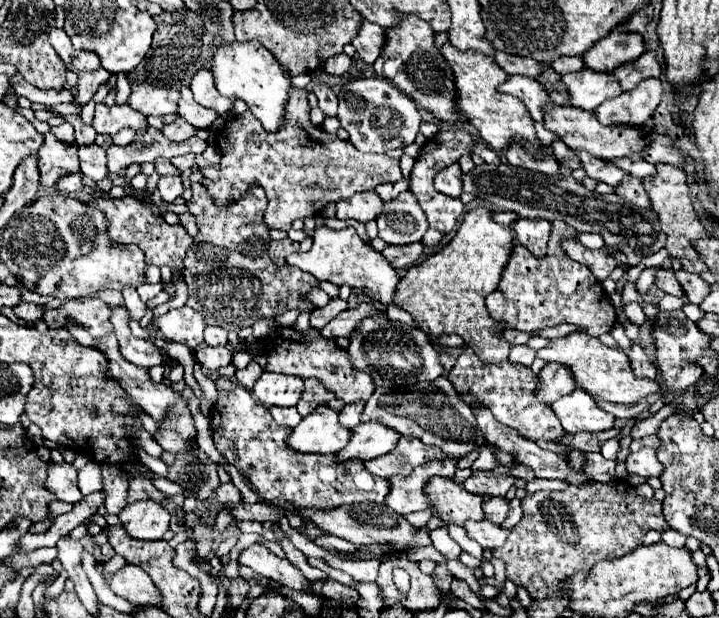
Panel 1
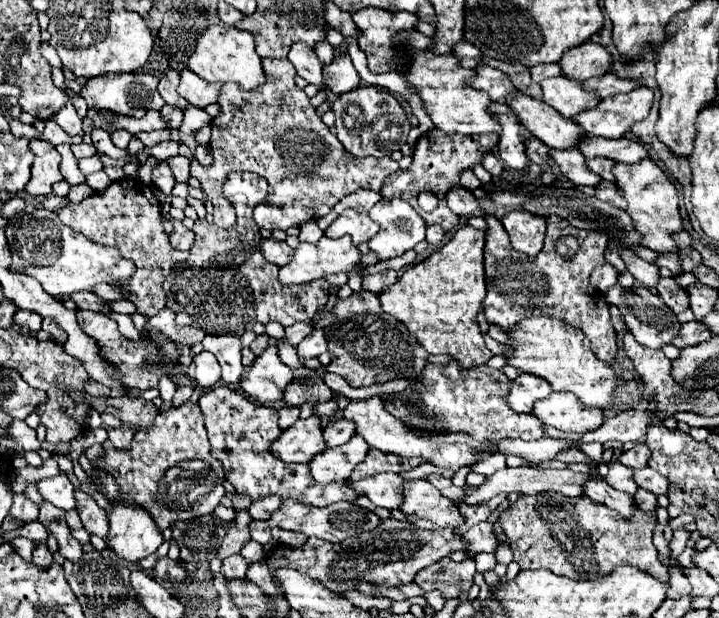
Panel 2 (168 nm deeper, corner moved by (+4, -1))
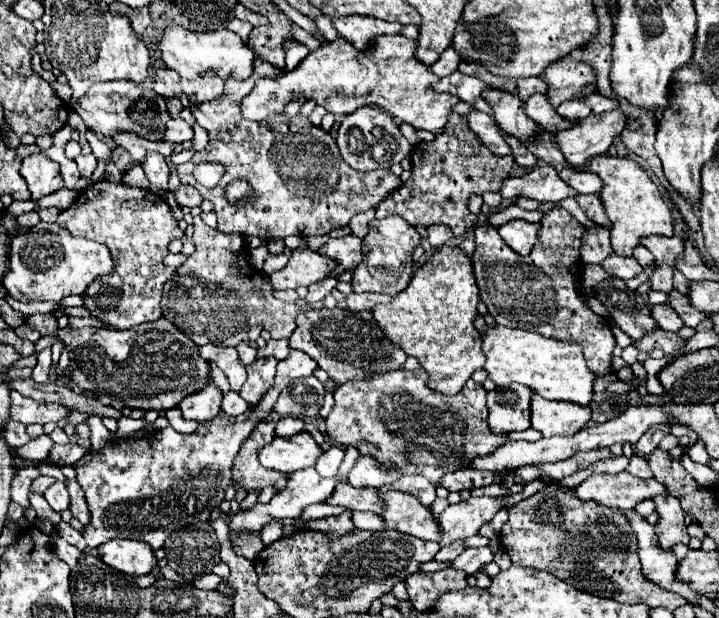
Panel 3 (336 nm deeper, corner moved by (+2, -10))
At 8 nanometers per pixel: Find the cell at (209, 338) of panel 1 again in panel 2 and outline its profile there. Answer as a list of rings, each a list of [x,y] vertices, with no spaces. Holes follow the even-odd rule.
[[[205,336],[203,348],[217,356],[223,368],[223,384],[235,386],[243,372],[241,366],[241,340],[237,336]]]

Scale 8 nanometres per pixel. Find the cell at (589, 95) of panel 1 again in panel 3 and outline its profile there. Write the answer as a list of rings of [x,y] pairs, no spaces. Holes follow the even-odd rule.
[[[533,95],[527,99],[527,107],[525,107],[525,113],[537,121],[545,131],[549,133],[555,133],[555,129],[565,129],[565,127],[571,127],[575,121],[569,121],[569,119],[563,119],[555,107],[551,105],[549,97],[547,95]]]

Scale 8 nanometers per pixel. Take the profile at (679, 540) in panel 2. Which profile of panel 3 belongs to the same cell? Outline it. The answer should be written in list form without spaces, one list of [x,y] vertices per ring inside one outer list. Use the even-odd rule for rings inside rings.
[[[655,495],[653,503],[659,513],[659,523],[655,525],[659,547],[671,551],[677,543],[689,545],[687,525],[685,525],[685,511],[681,509],[679,501],[673,495]]]

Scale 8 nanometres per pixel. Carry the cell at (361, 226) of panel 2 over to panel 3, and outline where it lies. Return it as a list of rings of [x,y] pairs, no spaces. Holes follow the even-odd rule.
[[[349,233],[349,235],[339,237],[339,239],[329,239],[329,243],[325,243],[319,249],[319,253],[323,253],[323,255],[339,261],[337,271],[333,271],[333,275],[339,275],[341,271],[355,269],[361,263],[361,259],[363,259],[361,243],[363,243],[363,239],[359,239],[357,235]]]

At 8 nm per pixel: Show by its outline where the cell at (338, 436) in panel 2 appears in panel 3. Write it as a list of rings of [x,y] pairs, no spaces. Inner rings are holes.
[[[331,445],[331,449],[327,449],[327,451],[317,459],[315,469],[317,469],[323,477],[333,477],[333,475],[337,475],[337,469],[339,469],[343,457],[345,457],[345,449],[341,449],[339,445]]]

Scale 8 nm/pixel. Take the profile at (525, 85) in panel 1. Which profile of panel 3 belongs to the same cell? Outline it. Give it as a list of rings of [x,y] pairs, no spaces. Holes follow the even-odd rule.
[[[455,71],[449,77],[443,77],[441,81],[437,81],[437,87],[439,87],[439,91],[457,95],[465,103],[471,103],[477,111],[485,111],[485,113],[493,111],[489,101],[483,99],[483,91],[487,91],[489,87],[473,75],[465,75],[461,71]]]

